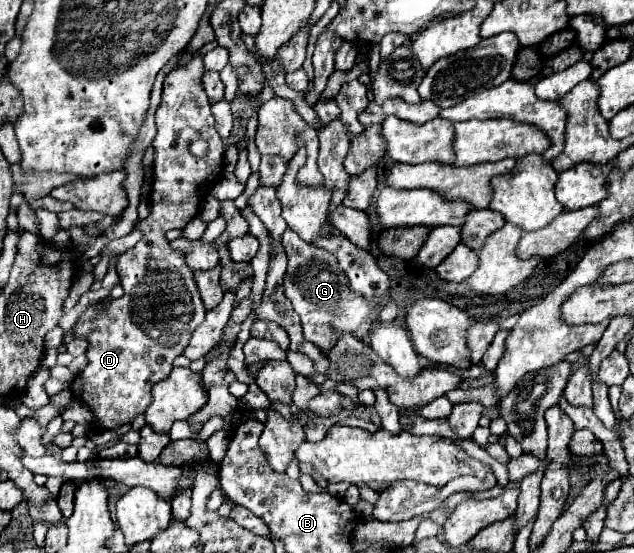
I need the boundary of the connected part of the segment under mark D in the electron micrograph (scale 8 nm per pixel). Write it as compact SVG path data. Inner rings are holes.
M192 55L192 59L184 67L176 67L166 75L162 103L156 111L158 135L152 143L156 151L154 165L152 165L152 193L150 193L152 213L144 221L138 221L136 227L142 231L142 239L132 249L124 251L118 257L118 265L116 265L120 273L120 283L124 287L124 295L120 299L92 303L72 327L74 339L88 341L88 349L86 349L88 365L82 373L76 375L72 383L72 393L92 409L94 427L98 429L106 429L106 431L118 429L126 423L132 423L136 415L146 411L146 407L152 403L152 393L150 393L152 387L158 381L164 381L164 377L168 377L168 373L172 371L172 361L178 355L182 355L194 329L204 321L204 315L206 315L192 271L188 269L182 253L172 249L170 243L166 241L166 231L184 229L186 223L196 217L204 193L212 187L218 173L222 171L224 143L218 131L214 129L214 115L210 113L210 101L202 87L202 75L204 75L202 55ZM198 139L204 139L208 143L208 151L204 157L196 157L190 153L192 141L198 141Z

